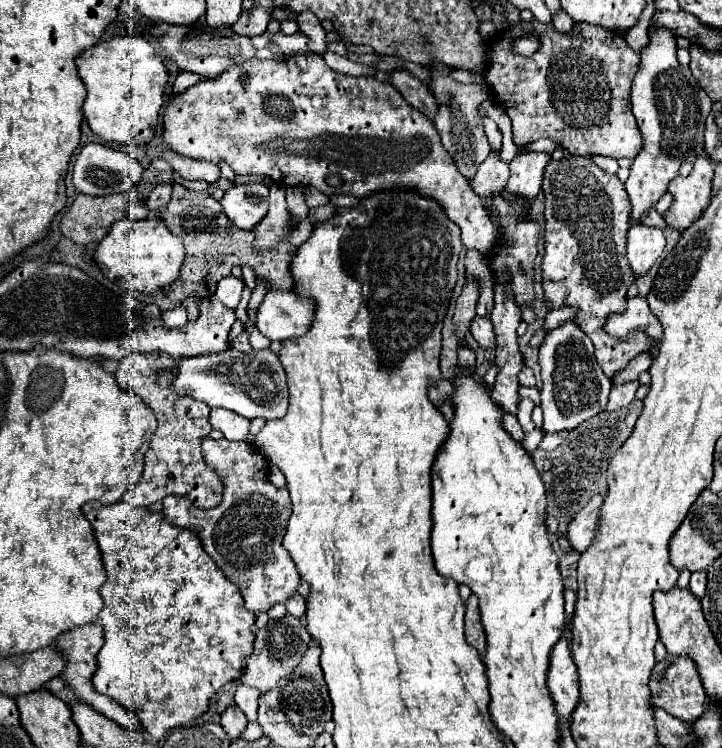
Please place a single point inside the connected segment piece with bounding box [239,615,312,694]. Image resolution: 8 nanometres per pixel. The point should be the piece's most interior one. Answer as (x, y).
(279, 647)

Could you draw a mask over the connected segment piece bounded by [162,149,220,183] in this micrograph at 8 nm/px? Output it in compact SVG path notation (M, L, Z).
M170 149L162 151L162 159L166 159L172 169L188 179L188 181L206 181L206 183L216 183L220 179L220 167L218 165L212 165L212 163L206 163L206 161L196 161L196 159L188 159L188 157L182 157Z

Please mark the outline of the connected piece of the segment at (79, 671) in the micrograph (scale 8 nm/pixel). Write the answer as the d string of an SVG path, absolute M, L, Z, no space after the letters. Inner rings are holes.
M92 623L92 625L84 625L84 627L78 627L78 629L72 629L68 633L62 633L56 643L54 643L56 651L60 651L60 655L66 659L66 667L64 671L60 673L60 677L64 679L64 683L72 689L72 693L76 695L78 701L90 705L92 709L96 709L98 713L102 713L104 717L120 723L124 729L130 729L130 731L136 731L140 729L140 721L134 713L126 711L122 705L116 705L116 701L112 701L110 697L104 697L100 693L96 693L94 685L92 685L92 677L94 677L94 671L96 671L96 653L102 649L102 627L98 623Z

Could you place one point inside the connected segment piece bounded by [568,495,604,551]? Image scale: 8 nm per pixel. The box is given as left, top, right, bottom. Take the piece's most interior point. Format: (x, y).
(582, 531)

